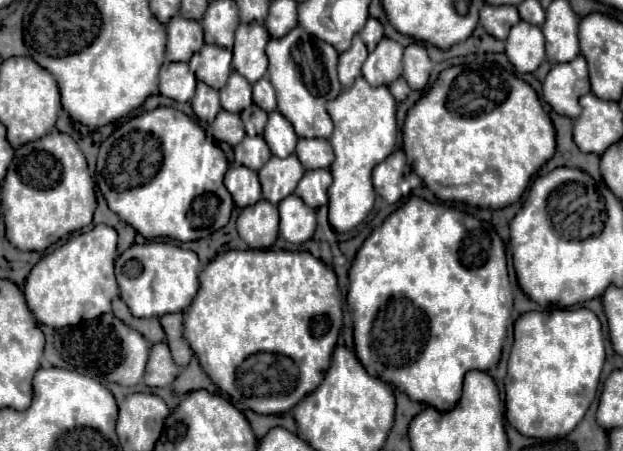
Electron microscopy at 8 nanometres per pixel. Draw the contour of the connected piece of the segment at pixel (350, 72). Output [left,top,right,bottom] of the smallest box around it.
[337,36,367,90]

